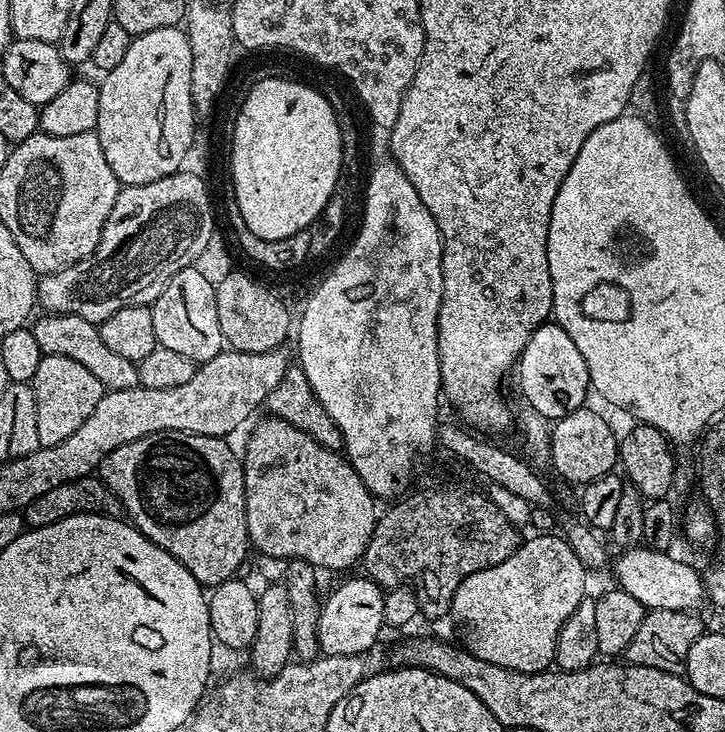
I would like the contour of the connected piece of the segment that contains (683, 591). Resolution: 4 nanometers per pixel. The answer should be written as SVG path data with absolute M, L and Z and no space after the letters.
M637 546L619 553L616 560L616 581L626 594L634 594L646 610L678 610L690 612L705 603L704 582L699 571L695 572L688 564L675 560L668 552L655 552L647 546Z

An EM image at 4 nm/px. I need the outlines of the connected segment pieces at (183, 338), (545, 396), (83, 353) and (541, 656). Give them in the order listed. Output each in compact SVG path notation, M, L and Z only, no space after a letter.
M196 267L178 270L164 285L162 294L150 306L154 314L156 343L166 350L175 350L185 358L203 362L225 351L222 326L218 326L216 285L208 282Z
M545 322L530 334L526 350L520 355L518 373L520 386L528 398L528 406L549 422L561 420L566 414L584 407L584 399L590 387L586 358L578 354L570 334L555 322Z
M61 312L44 314L41 317L37 324L31 325L31 330L43 355L74 358L74 362L86 366L86 370L90 370L90 374L94 374L94 378L102 382L105 390L122 390L139 385L140 379L136 373L136 364L120 357L119 354L114 354L114 350L109 350L106 342L102 342L97 325L91 324L89 320L81 316Z
M536 534L533 537L533 540L525 539L506 562L470 574L470 578L458 586L450 609L451 619L460 623L463 647L482 658L482 662L494 662L494 666L519 672L543 672L553 667L559 632L586 597L590 576L589 569L584 567L564 538L556 534Z

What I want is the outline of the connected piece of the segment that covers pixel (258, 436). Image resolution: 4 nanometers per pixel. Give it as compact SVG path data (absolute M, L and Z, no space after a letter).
M267 417L250 436L243 453L248 540L259 555L310 562L317 569L342 570L363 557L376 529L376 500L349 461L278 417Z

